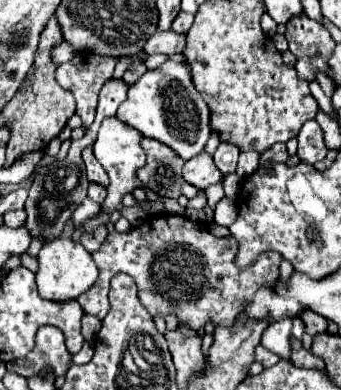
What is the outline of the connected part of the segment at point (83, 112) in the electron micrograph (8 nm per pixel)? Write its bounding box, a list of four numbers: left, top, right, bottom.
[57,51,117,127]

